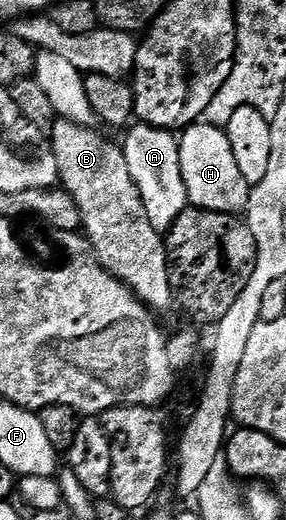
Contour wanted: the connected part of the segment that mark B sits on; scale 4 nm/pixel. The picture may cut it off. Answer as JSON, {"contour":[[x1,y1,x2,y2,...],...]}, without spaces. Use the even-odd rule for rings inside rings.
{"contour":[[62,120,56,121,55,125,51,127,49,131,49,141,51,143,51,151,57,156,59,182,61,183,62,189,66,190,69,196,73,196,73,200,77,204,81,219,81,230,82,233,87,233,85,242,86,245,91,247,95,258,117,280,124,282,124,284,137,295,139,301,142,302,148,310,152,312,167,310,170,306,173,306,173,295,171,293,171,281,169,280,169,268,167,267,167,243,164,235,157,228,153,228,153,224,149,224,149,212,145,212,145,204,141,200,141,192,137,188,137,184,133,184,133,176,129,176,129,160,125,160,125,152,123,151,122,145,120,145,118,141,106,142,97,131,98,129,90,126,78,126,72,122,65,122]]}

